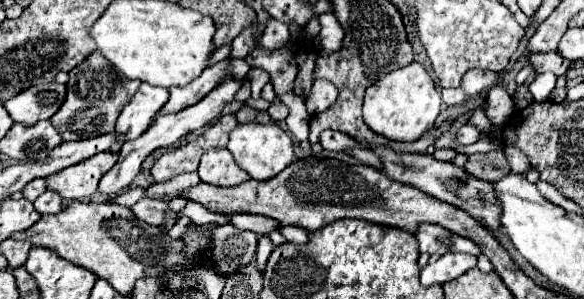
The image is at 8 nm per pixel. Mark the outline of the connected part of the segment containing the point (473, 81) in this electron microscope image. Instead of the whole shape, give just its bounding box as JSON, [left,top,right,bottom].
[463,69,503,95]

